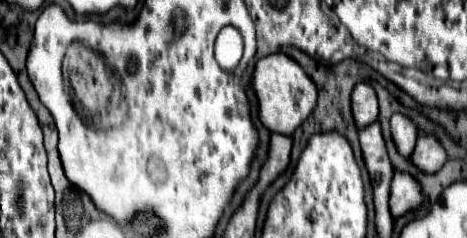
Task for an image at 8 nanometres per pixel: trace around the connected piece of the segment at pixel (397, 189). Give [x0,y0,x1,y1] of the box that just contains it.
[390,173,422,217]

